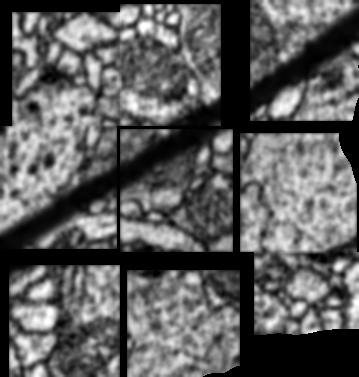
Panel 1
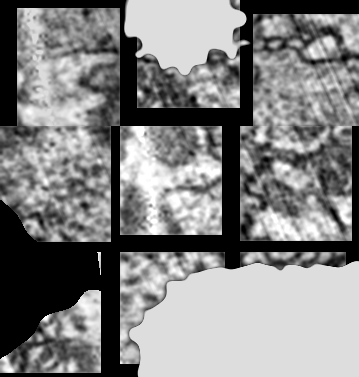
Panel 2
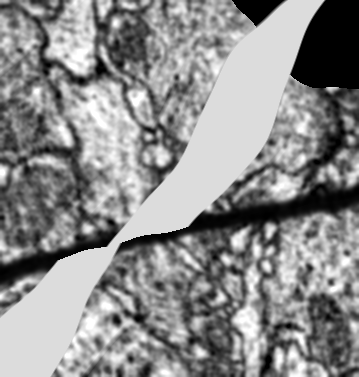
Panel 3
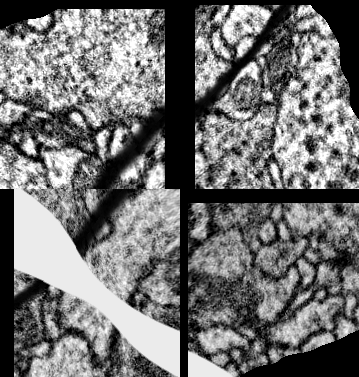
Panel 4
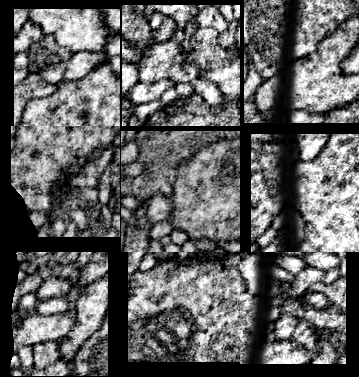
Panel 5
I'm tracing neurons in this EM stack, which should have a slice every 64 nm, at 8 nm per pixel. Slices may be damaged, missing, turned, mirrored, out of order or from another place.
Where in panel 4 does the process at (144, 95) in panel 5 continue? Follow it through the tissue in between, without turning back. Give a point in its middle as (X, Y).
(274, 258)

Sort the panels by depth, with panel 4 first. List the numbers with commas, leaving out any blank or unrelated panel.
4, 3, 1, 2, 5

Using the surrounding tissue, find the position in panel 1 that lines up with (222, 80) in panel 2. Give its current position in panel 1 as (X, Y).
(108, 273)

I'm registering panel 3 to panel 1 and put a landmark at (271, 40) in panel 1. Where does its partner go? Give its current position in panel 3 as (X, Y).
(18, 101)

